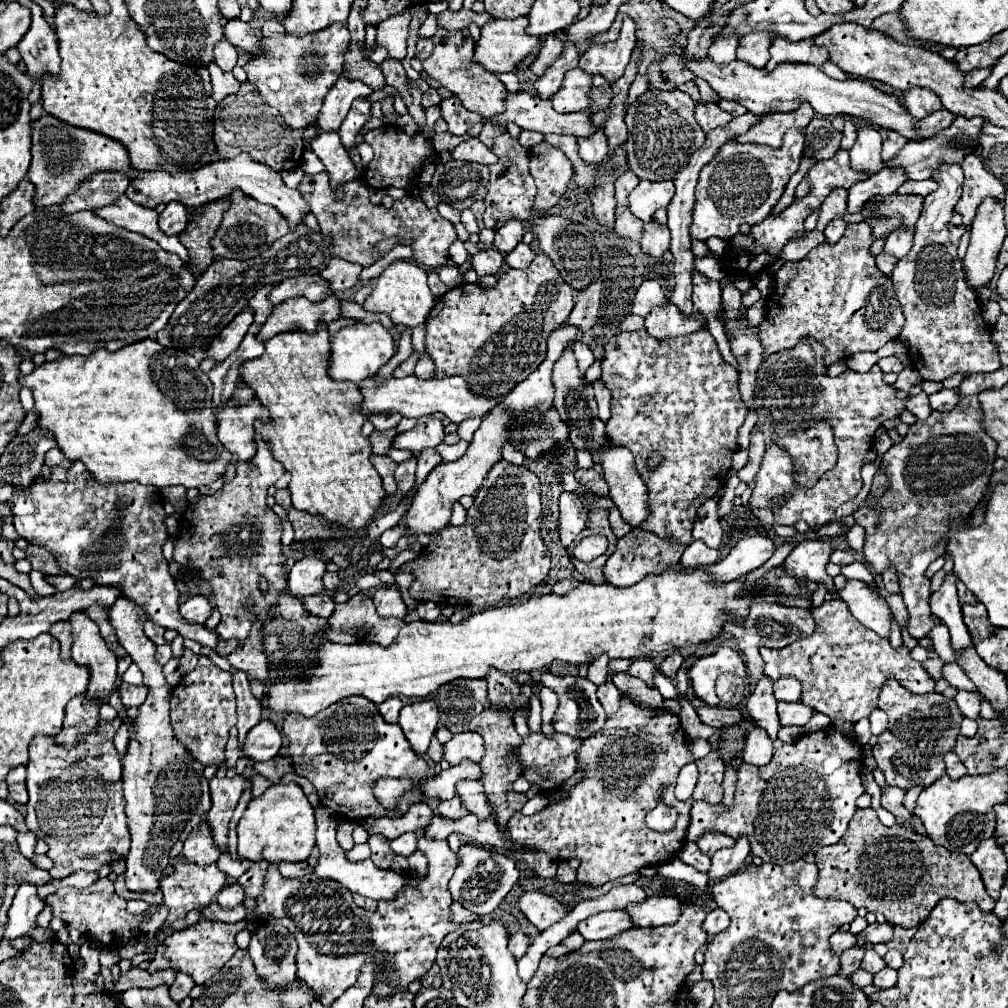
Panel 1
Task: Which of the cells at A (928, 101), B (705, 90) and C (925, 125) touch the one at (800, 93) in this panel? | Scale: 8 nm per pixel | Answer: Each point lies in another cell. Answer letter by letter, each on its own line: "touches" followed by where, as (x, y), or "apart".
A: touches (907, 108)
B: touches (709, 85)
C: touches (917, 131)

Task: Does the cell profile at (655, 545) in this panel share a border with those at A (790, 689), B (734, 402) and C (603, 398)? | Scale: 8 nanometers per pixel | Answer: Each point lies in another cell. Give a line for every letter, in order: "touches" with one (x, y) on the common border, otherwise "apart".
A: apart
B: touches (661, 537)
C: apart

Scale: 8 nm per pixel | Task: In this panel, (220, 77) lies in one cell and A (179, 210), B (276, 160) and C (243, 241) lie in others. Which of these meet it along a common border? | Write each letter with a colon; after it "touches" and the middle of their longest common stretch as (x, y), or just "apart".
A: apart
B: touches (230, 94)
C: apart

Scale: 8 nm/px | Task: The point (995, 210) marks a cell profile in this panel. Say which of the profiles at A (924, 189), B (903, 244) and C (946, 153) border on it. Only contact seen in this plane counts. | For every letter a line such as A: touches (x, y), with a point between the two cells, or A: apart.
A: apart
B: apart
C: apart

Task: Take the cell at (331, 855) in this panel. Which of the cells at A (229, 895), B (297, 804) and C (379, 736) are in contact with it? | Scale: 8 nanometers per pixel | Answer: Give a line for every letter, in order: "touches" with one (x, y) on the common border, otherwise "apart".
A: apart
B: touches (316, 826)
C: touches (330, 809)

